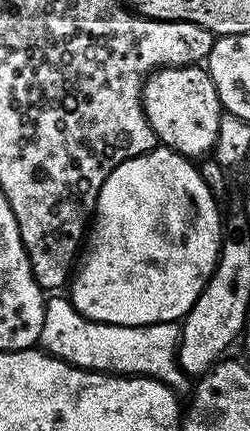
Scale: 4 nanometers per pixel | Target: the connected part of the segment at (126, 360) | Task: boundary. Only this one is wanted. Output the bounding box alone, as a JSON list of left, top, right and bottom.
[39,301,190,391]

